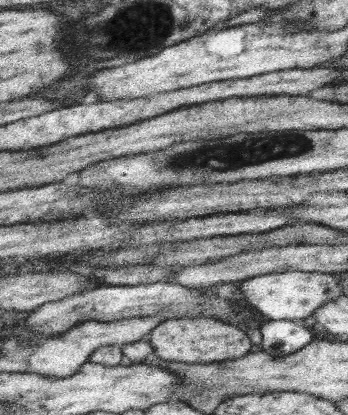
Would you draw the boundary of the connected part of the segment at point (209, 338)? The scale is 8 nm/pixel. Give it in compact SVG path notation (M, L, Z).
M208 317L164 320L152 329L147 340L154 351L154 357L185 364L212 364L235 360L248 354L252 346L244 330Z

